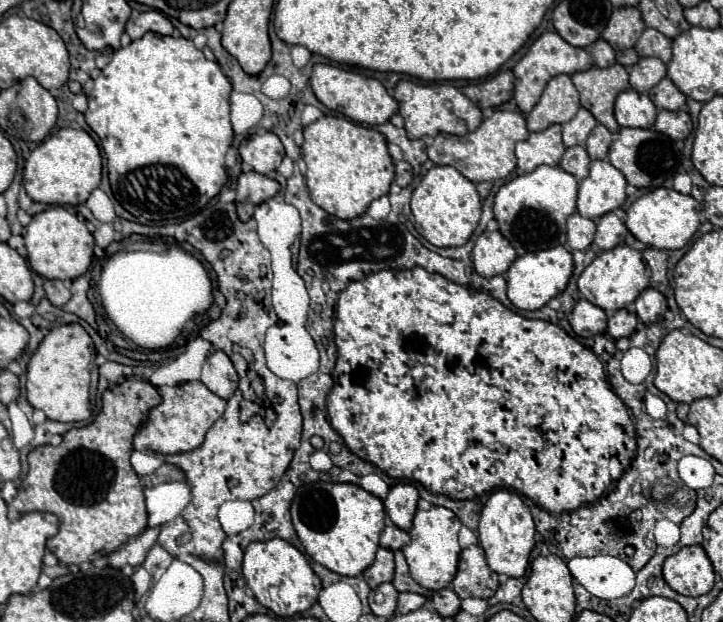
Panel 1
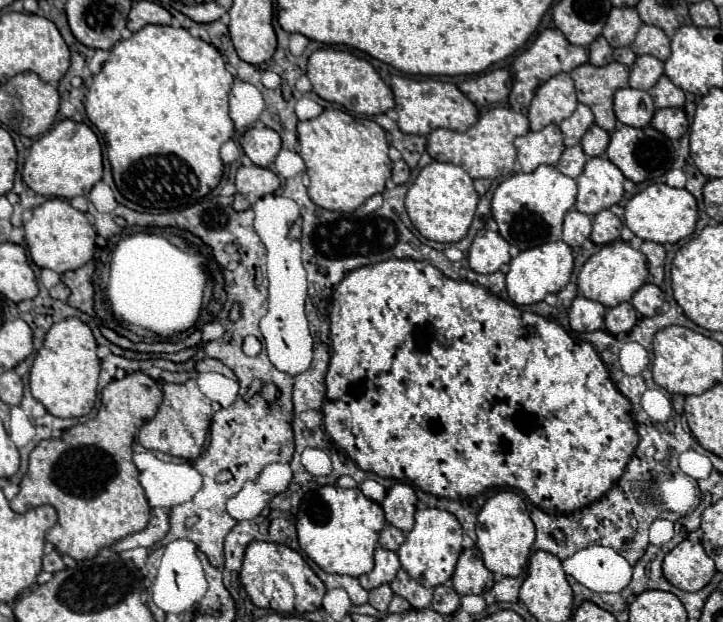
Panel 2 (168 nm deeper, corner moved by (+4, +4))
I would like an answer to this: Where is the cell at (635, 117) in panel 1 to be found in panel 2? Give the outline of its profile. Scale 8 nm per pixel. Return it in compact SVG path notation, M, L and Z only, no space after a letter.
M623 87L615 93L615 115L623 125L647 127L653 119L655 103L647 91Z

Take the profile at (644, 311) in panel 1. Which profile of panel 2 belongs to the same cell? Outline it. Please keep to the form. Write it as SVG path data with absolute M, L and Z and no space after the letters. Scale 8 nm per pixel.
M645 283L631 299L633 307L643 315L643 317L653 317L657 315L657 311L661 309L665 297L663 297L663 291L653 285L653 283Z

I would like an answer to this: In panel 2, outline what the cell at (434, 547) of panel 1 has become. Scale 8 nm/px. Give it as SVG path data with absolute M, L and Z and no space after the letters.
M419 509L415 513L415 527L407 533L407 541L399 547L397 555L401 561L401 567L423 587L437 587L441 583L447 583L455 571L459 553L463 551L463 533L461 525L455 515L441 509Z

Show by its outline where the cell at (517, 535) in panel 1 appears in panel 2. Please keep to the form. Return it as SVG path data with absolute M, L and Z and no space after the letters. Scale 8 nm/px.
M499 491L487 499L477 517L477 549L481 551L483 563L489 567L489 571L505 577L519 577L527 569L533 541L535 525L521 495L513 491Z

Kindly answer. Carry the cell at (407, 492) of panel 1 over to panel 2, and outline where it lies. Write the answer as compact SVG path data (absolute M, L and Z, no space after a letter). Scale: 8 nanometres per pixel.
M395 483L387 491L385 501L381 503L387 523L391 523L393 527L401 529L403 533L409 533L413 529L415 505L417 505L415 491L405 483Z

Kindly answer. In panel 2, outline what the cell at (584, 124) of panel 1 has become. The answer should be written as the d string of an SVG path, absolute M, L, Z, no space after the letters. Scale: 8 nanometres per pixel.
M579 103L575 113L571 117L567 117L559 127L563 131L563 139L567 147L573 147L581 141L581 137L585 135L585 131L589 129L589 125L593 123L593 113L587 105Z

